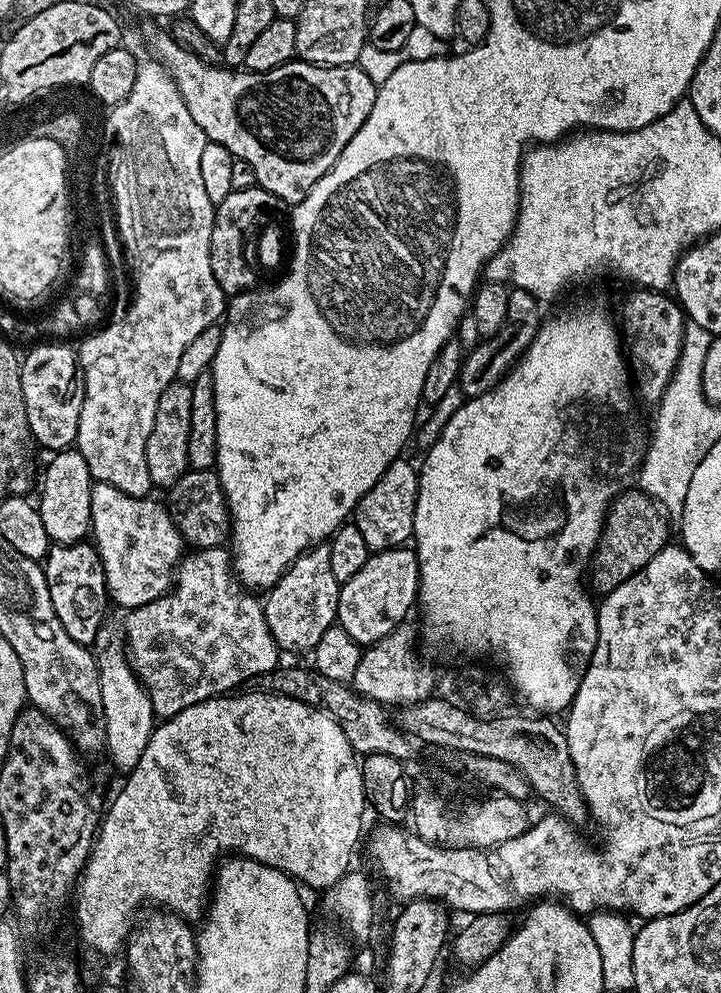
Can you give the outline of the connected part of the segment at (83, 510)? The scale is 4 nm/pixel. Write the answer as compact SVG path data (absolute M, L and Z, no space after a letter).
M75 448L55 453L42 478L40 500L37 508L42 517L42 526L51 543L72 545L81 543L91 531L90 494L93 479L85 458Z

